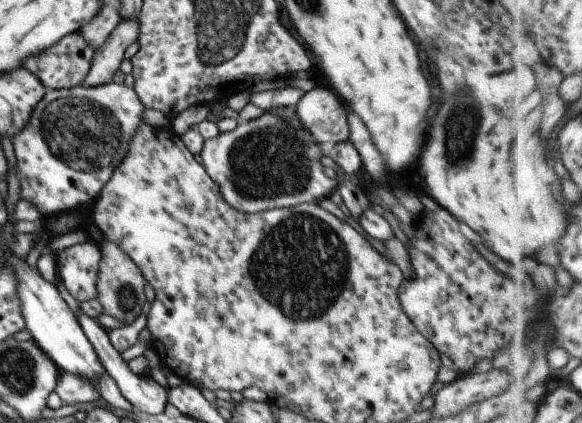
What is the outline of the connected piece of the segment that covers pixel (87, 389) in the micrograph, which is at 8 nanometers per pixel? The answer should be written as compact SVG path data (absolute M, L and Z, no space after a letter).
M60 373L55 392L62 400L62 405L86 403L101 399L100 389L84 377Z

